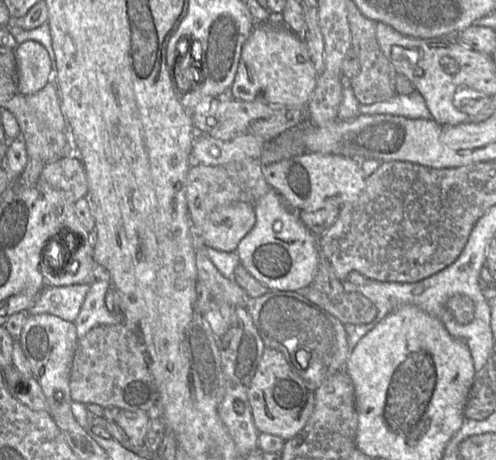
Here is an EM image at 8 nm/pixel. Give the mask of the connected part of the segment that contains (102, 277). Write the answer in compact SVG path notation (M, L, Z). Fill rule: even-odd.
M100 270L97 279L90 284L80 312L73 322L78 339L84 337L96 326L124 323L123 313L113 315L106 306L105 297L111 286L111 280L105 270Z

